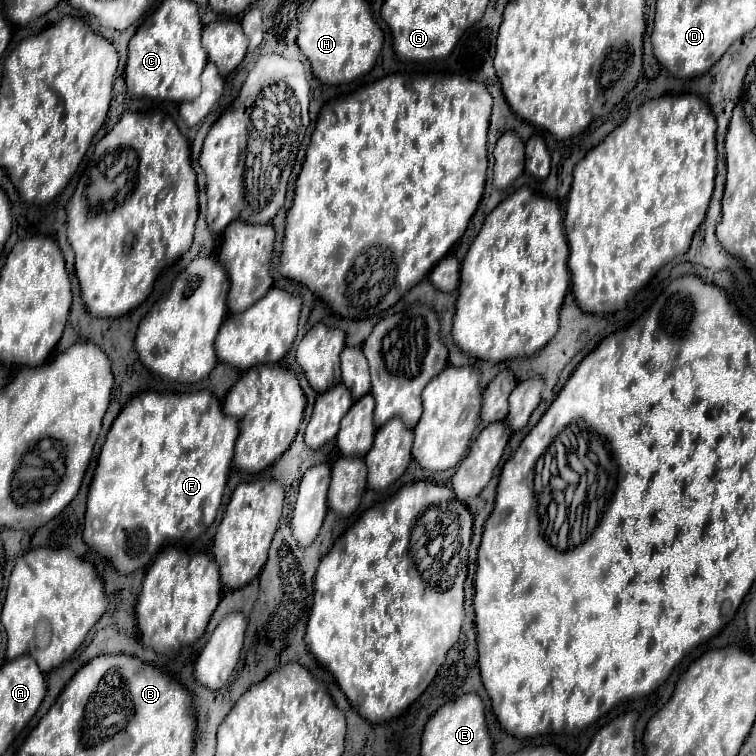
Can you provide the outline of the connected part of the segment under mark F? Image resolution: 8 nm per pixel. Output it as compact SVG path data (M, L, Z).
M209 390L195 394L137 394L115 418L101 448L87 496L83 542L105 556L119 574L147 568L169 540L199 538L215 520L227 484L239 422L225 416Z

